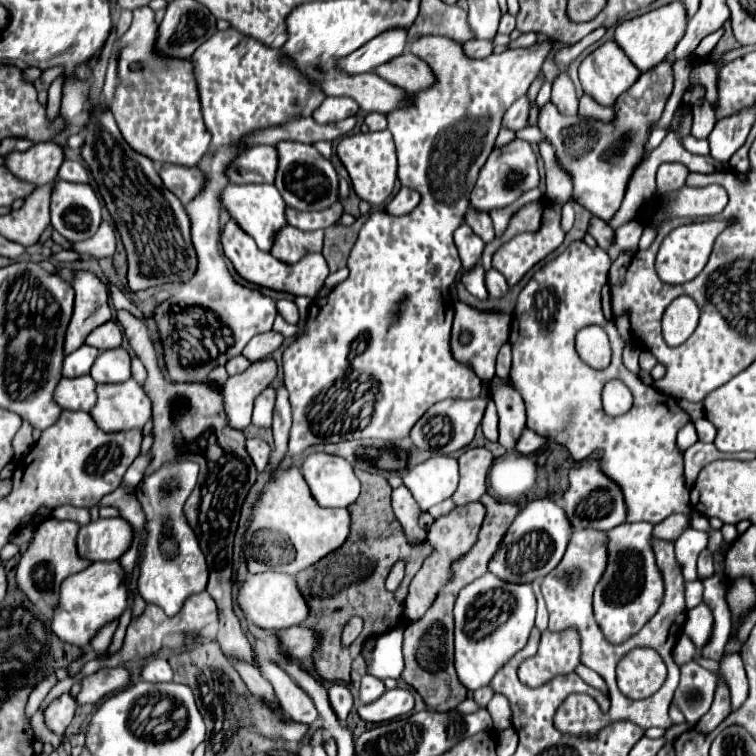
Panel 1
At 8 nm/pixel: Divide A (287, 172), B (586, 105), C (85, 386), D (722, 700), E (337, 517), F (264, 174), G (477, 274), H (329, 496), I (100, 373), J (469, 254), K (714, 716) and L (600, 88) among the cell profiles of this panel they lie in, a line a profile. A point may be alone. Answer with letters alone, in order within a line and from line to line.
A
B
C
D K
E
F
G
H
I
J
L

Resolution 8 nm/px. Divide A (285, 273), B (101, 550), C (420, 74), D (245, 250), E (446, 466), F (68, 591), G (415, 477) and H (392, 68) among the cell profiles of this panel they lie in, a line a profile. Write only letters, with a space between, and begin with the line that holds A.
A D
B
C H
E G
F

